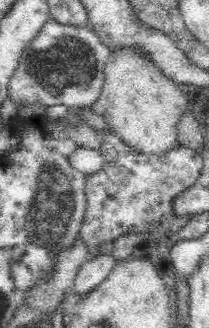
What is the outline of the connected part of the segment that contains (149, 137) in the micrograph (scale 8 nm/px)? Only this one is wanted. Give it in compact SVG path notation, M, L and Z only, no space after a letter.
M124 45L115 49L106 63L104 92L92 106L93 112L104 116L128 145L146 153L162 153L178 144L174 124L178 114L191 104L191 99L178 89L178 82L157 63L146 46Z

